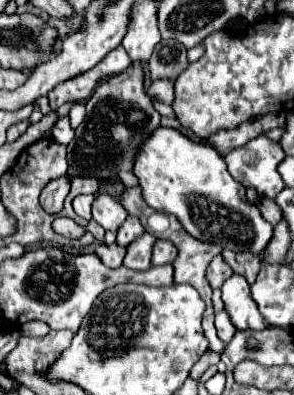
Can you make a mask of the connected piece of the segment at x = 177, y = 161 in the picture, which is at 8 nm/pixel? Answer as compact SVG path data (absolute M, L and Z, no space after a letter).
M159 127L153 133L153 137L147 139L147 145L143 145L143 149L139 151L139 159L135 161L133 173L139 179L143 199L147 201L147 205L151 205L153 209L157 209L161 213L175 215L179 219L179 223L183 225L183 229L199 241L215 243L221 249L233 249L237 253L249 251L253 255L259 255L267 247L267 243L273 235L273 225L263 219L261 211L255 204L247 201L245 187L229 175L223 157L219 153L215 153L215 149L211 149L209 145L195 143L175 129Z

